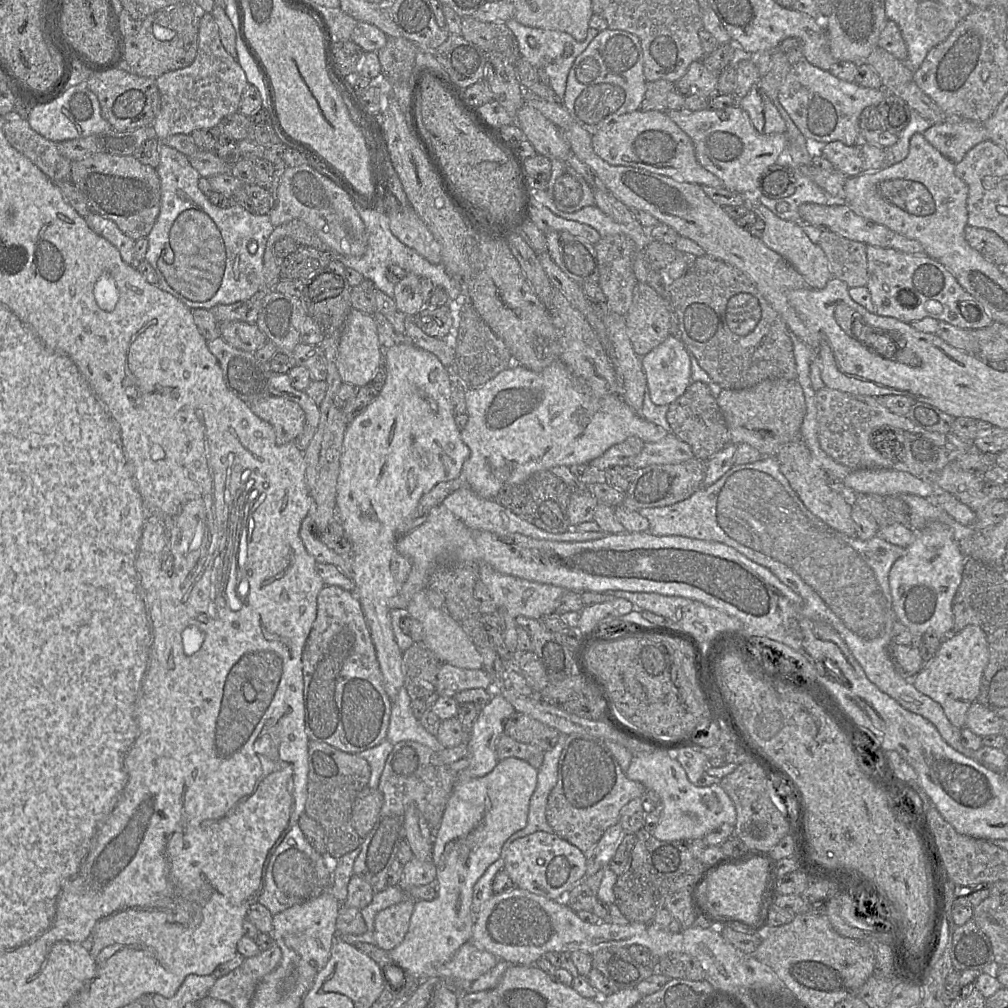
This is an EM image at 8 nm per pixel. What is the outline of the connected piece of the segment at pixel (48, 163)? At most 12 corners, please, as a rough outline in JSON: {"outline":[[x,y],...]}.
{"outline":[[11,111],[9,144],[53,182],[70,181],[72,162],[56,142]]}

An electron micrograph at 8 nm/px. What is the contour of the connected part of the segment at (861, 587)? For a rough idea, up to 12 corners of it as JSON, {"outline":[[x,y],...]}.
{"outline":[[763,456],[638,512],[654,536],[719,542],[802,597],[871,683],[960,728],[898,674],[888,576],[905,548],[807,509]]}

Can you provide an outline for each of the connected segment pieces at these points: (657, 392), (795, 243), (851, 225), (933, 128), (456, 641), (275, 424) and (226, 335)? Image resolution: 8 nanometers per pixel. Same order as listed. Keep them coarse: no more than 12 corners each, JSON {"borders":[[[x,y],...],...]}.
{"borders":[[[670,335],[641,360],[649,395],[669,406],[692,383],[690,353]],[[755,195],[745,207],[764,220],[764,244],[784,257],[809,288],[832,278],[828,259],[799,224]],[[803,203],[802,221],[849,240],[909,254],[922,245],[846,204]],[[961,117],[923,136],[954,164],[988,140],[982,123]],[[426,590],[407,606],[422,642],[443,663],[483,668],[460,622],[434,607]],[[271,395],[249,406],[273,427],[278,445],[294,442],[305,413]],[[222,322],[225,342],[255,353],[268,341],[256,324]]]}

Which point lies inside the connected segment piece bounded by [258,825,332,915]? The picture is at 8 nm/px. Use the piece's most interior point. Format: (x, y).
(297, 873)

